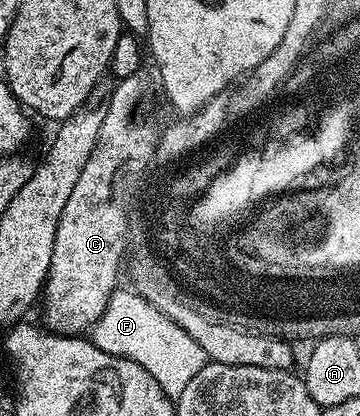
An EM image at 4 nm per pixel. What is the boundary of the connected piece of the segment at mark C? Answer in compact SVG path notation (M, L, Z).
M145 71L131 74L111 87L106 100L104 126L100 126L100 138L92 150L92 158L88 158L80 179L76 181L76 187L64 206L64 214L60 214L60 222L56 226L56 242L52 242L50 273L46 275L46 286L40 300L42 316L50 320L49 331L64 336L85 333L100 318L111 294L119 287L120 272L114 269L114 264L123 265L123 261L118 259L118 252L122 252L122 220L126 220L127 201L135 195L137 184L143 183L142 175L154 160L160 135L157 127L154 129L152 125L134 117L150 92L150 80L146 75Z

